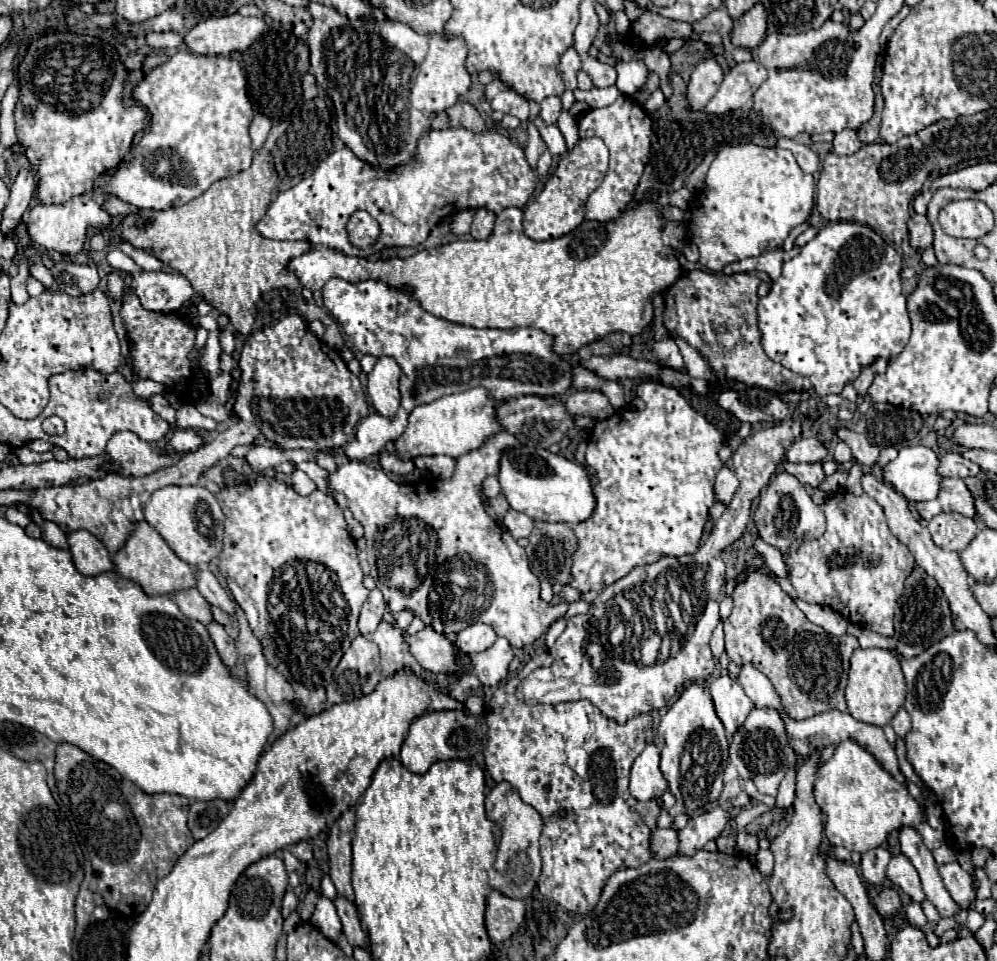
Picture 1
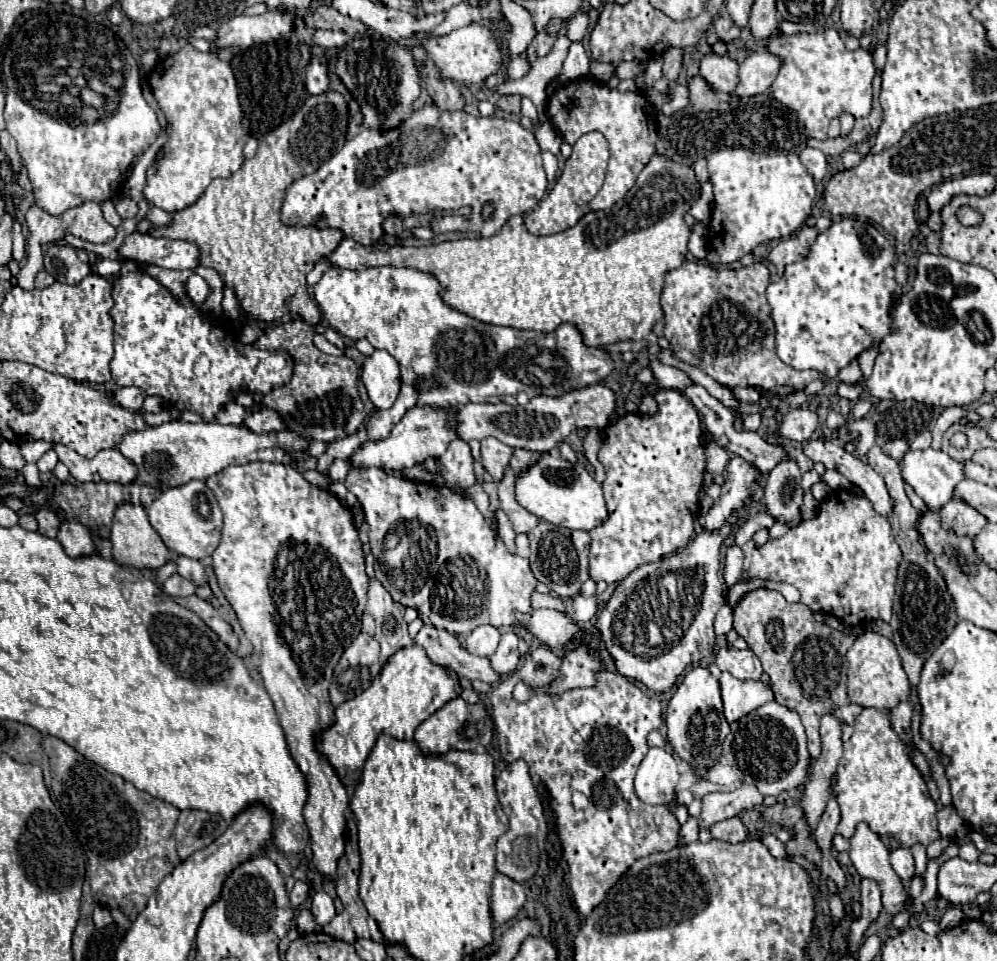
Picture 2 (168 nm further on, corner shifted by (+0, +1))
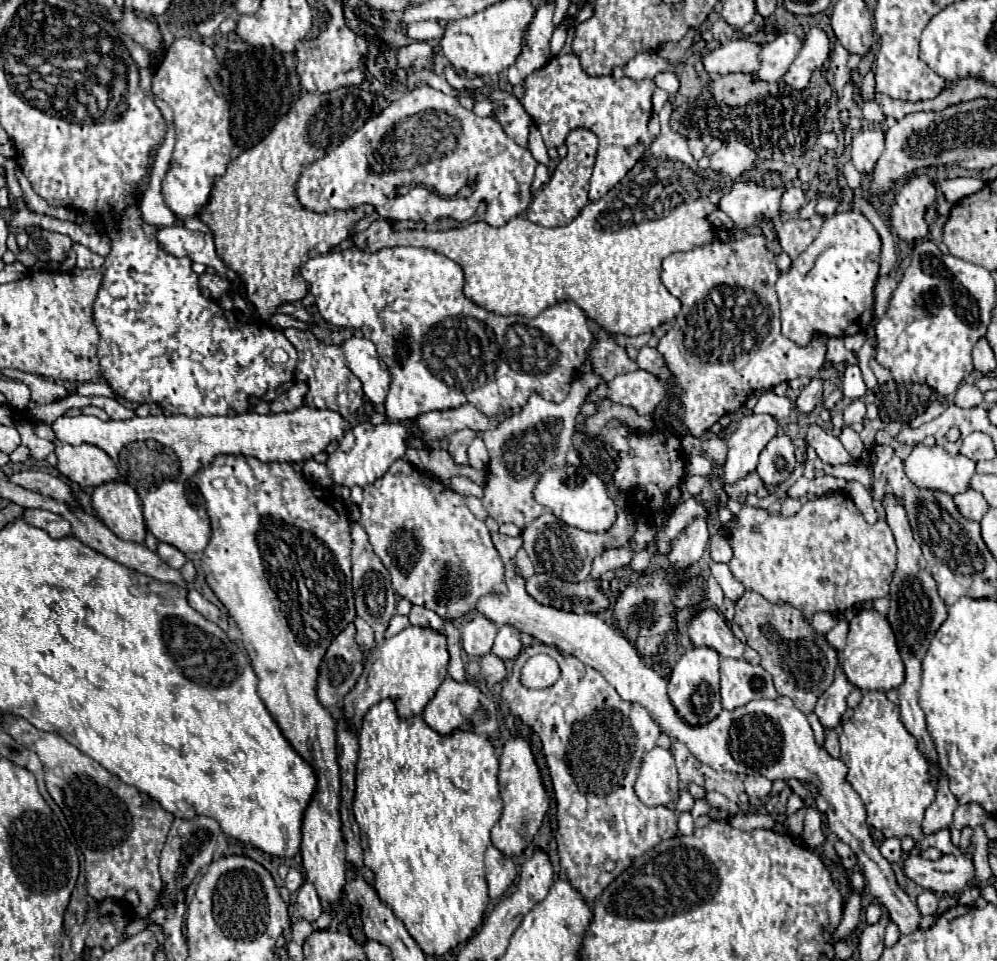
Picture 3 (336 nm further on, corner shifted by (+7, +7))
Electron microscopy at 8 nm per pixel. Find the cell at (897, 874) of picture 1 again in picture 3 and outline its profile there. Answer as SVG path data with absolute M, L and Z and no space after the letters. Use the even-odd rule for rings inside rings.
M897 837L885 839L885 841L879 845L879 851L881 851L881 855L883 855L889 863L899 861L901 855L903 855L903 851L901 851L901 841L899 841Z

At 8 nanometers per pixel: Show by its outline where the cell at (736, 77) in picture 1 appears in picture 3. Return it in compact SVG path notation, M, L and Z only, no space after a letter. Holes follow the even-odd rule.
M783 33L771 43L765 43L759 55L761 69L755 73L757 79L769 81L769 83L779 81L783 73L787 73L791 61L795 61L795 57L799 55L801 45L803 43L795 33Z

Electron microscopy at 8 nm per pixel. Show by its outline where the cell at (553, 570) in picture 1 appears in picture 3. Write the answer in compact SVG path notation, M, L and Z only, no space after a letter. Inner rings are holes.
M543 513L537 517L527 529L523 529L523 547L533 561L533 567L537 573L547 573L551 577L559 577L563 581L585 581L591 573L593 559L607 547L619 547L627 543L635 533L635 519L629 513L621 513L615 527L611 527L605 533L589 533L581 531L577 527L569 527L561 519L557 519L553 513Z

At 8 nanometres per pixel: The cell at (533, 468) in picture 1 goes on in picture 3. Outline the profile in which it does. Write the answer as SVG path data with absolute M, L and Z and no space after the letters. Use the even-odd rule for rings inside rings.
M565 465L563 469L553 469L543 473L543 477L535 487L535 501L541 503L545 509L549 509L557 519L583 531L603 533L611 529L611 525L617 521L617 505L609 497L605 483L587 467L577 469Z

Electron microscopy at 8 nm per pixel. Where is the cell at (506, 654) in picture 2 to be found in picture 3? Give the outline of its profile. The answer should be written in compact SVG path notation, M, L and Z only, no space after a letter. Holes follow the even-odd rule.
M503 625L497 633L497 639L493 645L493 655L507 661L507 659L515 659L519 655L519 651L521 651L521 633L511 625Z

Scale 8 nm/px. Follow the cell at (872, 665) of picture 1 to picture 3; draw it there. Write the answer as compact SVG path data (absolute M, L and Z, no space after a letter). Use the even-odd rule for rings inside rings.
M865 607L857 611L857 615L849 621L847 647L839 653L841 667L849 681L861 691L889 691L897 689L905 677L903 661L897 649L895 633L885 615L875 611L873 607Z

